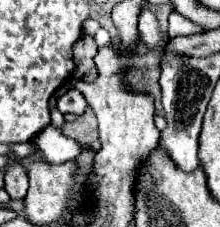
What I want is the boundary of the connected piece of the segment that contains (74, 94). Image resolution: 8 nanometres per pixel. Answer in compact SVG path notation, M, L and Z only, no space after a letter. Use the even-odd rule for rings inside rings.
M70 88L66 94L58 98L58 110L62 114L80 114L86 110L86 100L78 90Z

